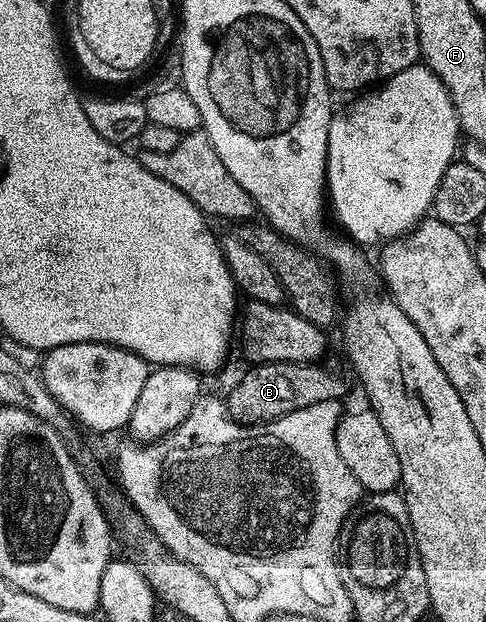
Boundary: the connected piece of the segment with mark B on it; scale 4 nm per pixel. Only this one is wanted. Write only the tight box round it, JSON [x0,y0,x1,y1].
[225,361,346,425]

